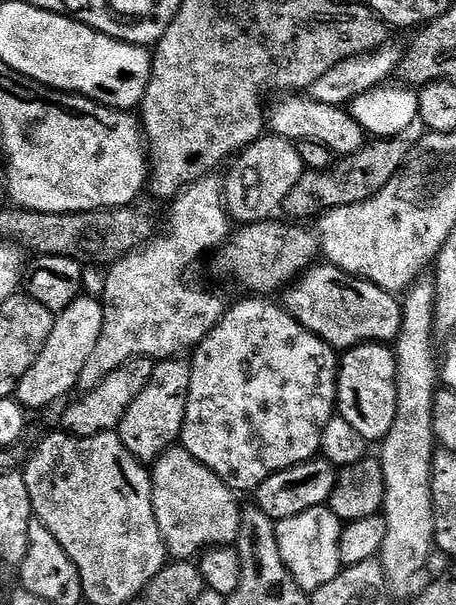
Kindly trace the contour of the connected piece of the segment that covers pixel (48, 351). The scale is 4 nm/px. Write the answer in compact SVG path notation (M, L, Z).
M97 296L77 297L63 313L57 314L52 335L48 335L48 343L44 343L44 351L36 359L36 363L32 363L24 379L20 379L16 394L19 405L26 411L42 409L45 405L60 400L65 393L73 394L78 389L80 371L84 371L84 363L88 363L88 355L92 355L103 327L104 311Z

